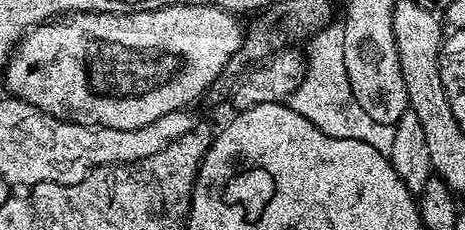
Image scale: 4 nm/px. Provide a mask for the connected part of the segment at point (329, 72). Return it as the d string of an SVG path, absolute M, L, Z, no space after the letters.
M334 20L321 27L308 39L304 47L305 75L303 84L296 92L296 101L301 101L299 111L315 128L319 128L332 138L351 138L363 140L375 148L389 151L393 143L393 127L380 126L353 99L351 84L347 80L347 64L343 64L343 32L344 25Z

